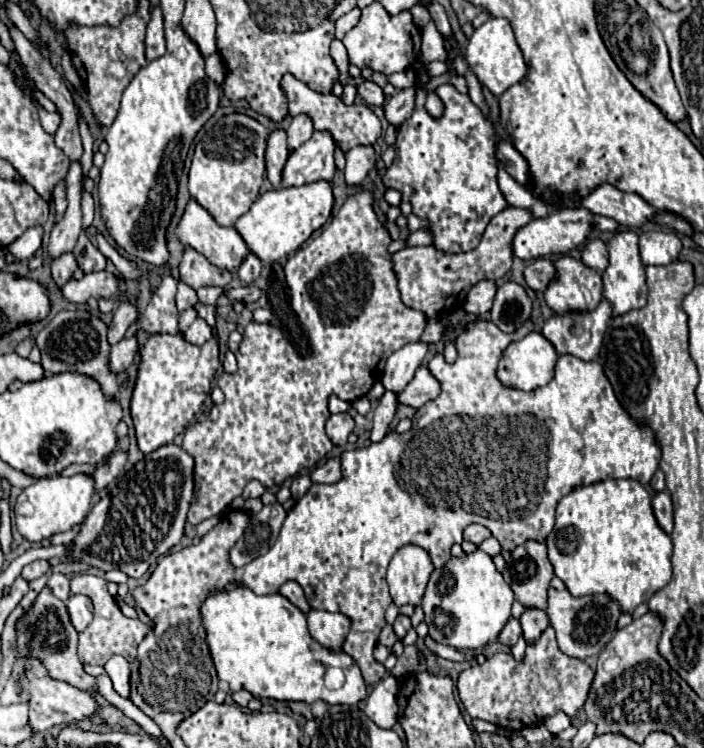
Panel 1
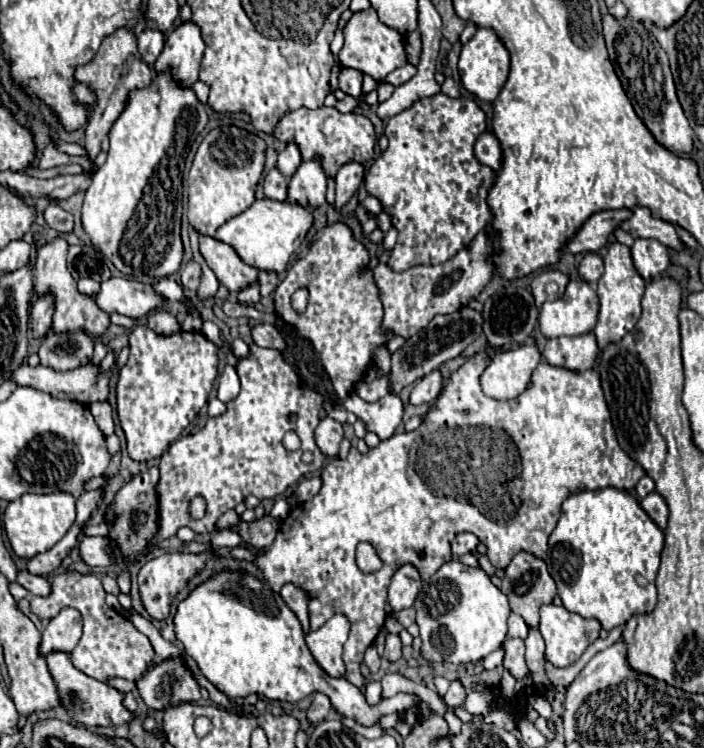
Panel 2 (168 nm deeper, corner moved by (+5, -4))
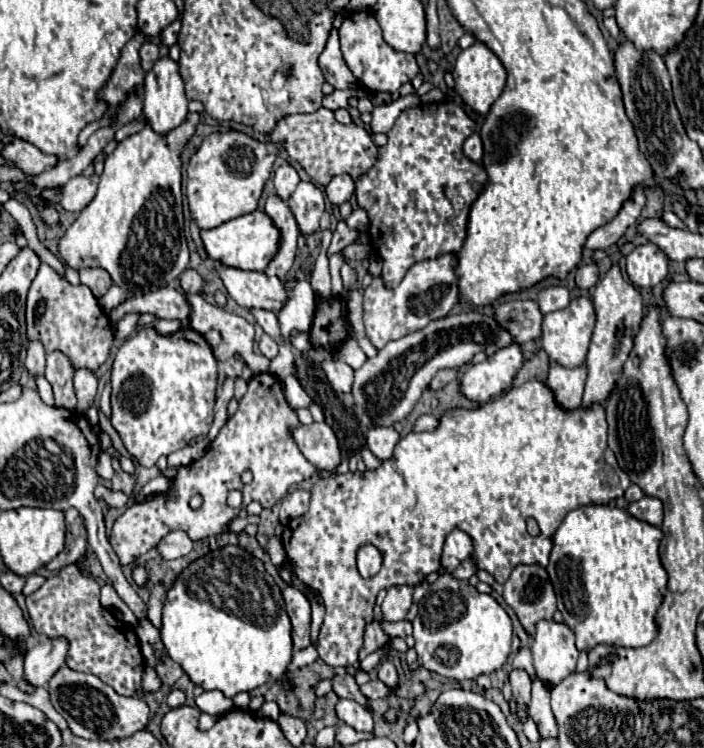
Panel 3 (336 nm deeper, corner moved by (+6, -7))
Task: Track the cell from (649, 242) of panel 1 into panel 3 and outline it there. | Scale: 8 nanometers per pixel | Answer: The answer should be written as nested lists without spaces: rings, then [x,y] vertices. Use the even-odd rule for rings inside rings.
[[[653,243],[641,245],[627,255],[627,275],[635,287],[653,287],[667,277],[667,255]]]

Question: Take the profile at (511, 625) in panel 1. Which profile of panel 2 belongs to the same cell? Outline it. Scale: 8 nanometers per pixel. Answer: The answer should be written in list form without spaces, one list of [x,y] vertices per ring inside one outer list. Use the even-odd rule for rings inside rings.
[[[506,638],[504,644],[504,668],[508,668],[518,680],[526,678],[528,674],[528,668],[526,668],[526,662],[524,662],[524,642],[522,638]]]

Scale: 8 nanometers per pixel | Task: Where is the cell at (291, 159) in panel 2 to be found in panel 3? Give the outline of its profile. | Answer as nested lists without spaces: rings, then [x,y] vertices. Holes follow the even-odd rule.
[[[285,165],[285,167],[279,167],[273,175],[273,183],[275,183],[275,193],[287,201],[289,195],[295,191],[297,183],[299,183],[299,175],[297,171],[291,167],[291,165]]]

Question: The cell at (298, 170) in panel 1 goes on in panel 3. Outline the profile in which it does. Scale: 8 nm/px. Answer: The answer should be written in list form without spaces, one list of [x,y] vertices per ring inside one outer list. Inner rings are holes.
[[[301,181],[287,205],[293,211],[303,237],[309,237],[319,229],[319,219],[325,211],[325,197],[311,181]]]

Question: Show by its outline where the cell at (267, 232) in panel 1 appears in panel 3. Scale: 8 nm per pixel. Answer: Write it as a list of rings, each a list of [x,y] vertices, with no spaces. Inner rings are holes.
[[[253,211],[247,215],[241,215],[237,219],[231,219],[215,229],[203,229],[201,241],[207,251],[207,257],[211,261],[219,261],[225,267],[235,269],[247,269],[247,271],[263,271],[267,263],[273,259],[279,247],[279,231],[271,223],[271,219],[263,211]]]

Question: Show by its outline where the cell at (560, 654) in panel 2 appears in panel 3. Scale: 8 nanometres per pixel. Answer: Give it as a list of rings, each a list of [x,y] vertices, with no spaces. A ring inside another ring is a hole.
[[[539,621],[533,641],[533,665],[537,677],[549,685],[561,683],[575,671],[579,651],[575,647],[575,635],[565,623]]]

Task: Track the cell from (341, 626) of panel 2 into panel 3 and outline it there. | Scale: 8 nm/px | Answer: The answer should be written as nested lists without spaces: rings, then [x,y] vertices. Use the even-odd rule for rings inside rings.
[[[333,677],[333,691],[343,699],[353,699],[365,707],[369,707],[367,697],[359,691],[359,685],[355,683],[355,677]]]

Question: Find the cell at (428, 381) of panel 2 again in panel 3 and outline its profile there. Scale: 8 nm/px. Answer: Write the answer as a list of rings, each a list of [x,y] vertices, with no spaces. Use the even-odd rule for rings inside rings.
[[[441,369],[441,371],[439,371],[439,373],[433,377],[433,381],[431,381],[429,389],[437,391],[437,389],[445,387],[449,381],[453,381],[455,377],[457,377],[457,369]]]

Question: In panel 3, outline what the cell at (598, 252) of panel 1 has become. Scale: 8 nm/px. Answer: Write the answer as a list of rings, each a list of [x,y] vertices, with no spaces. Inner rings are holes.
[[[581,265],[575,275],[575,283],[579,289],[591,289],[599,281],[599,269],[597,265]]]

